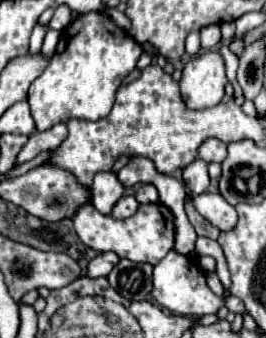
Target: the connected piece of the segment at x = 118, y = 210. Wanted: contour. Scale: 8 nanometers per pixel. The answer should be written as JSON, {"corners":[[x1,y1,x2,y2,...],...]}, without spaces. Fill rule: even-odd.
{"corners":[[122,196,120,202,116,202,114,210,112,210,112,216,114,218,130,218,134,216,138,210,138,202,134,196]]}

